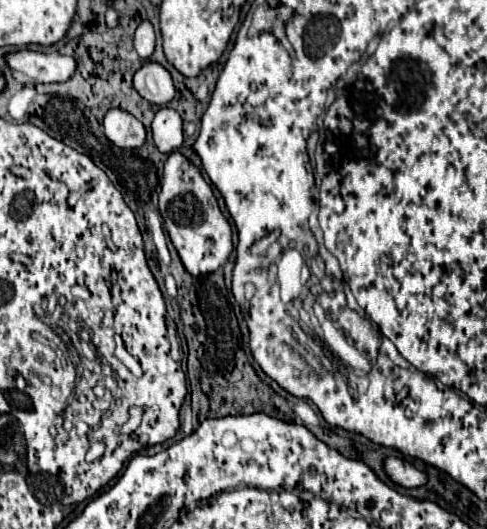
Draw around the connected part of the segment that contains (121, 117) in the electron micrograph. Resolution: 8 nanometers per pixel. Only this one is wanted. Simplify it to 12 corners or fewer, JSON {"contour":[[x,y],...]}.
{"contour":[[110,109],[106,137],[120,149],[146,141],[144,125],[126,111]]}

